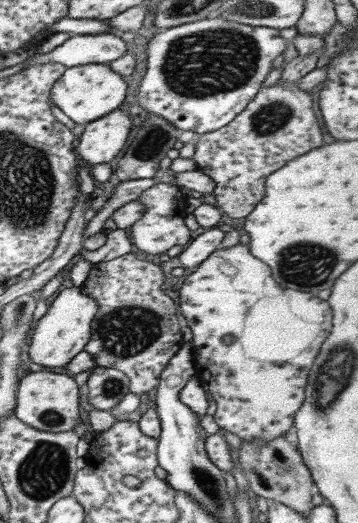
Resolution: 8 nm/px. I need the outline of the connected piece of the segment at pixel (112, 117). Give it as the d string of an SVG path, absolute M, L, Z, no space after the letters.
M116 109L94 120L86 126L80 136L80 143L75 148L76 154L82 163L102 164L109 163L120 154L126 146L128 136L132 132L132 118L128 112Z

